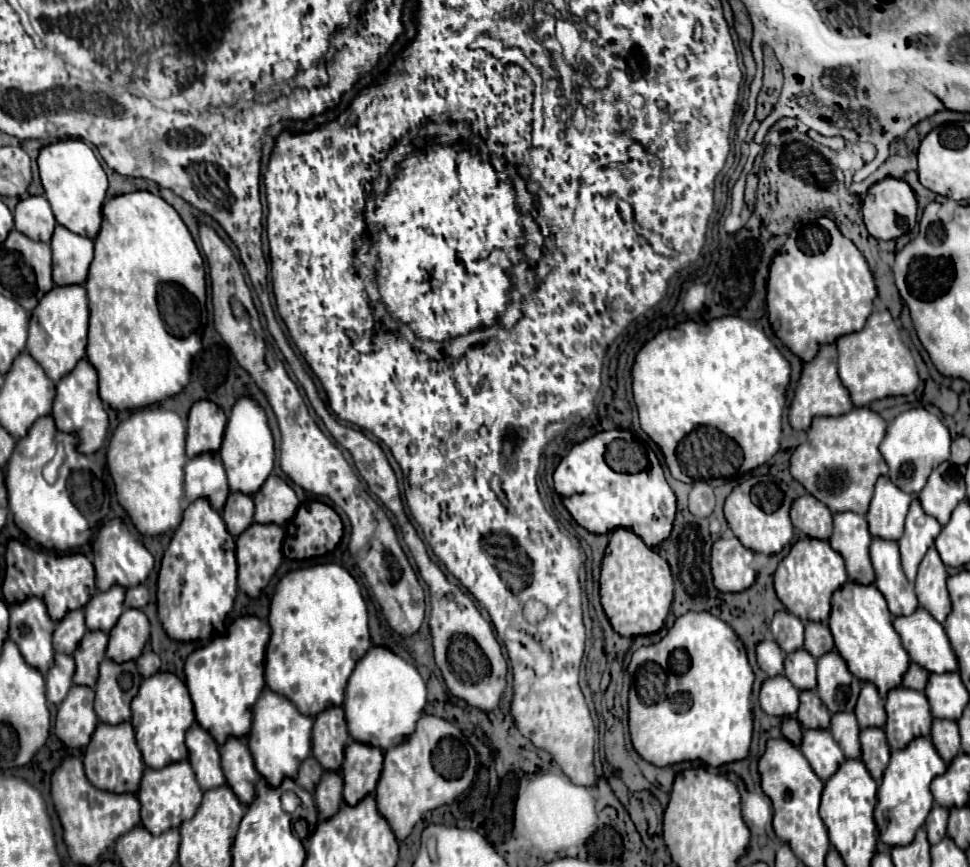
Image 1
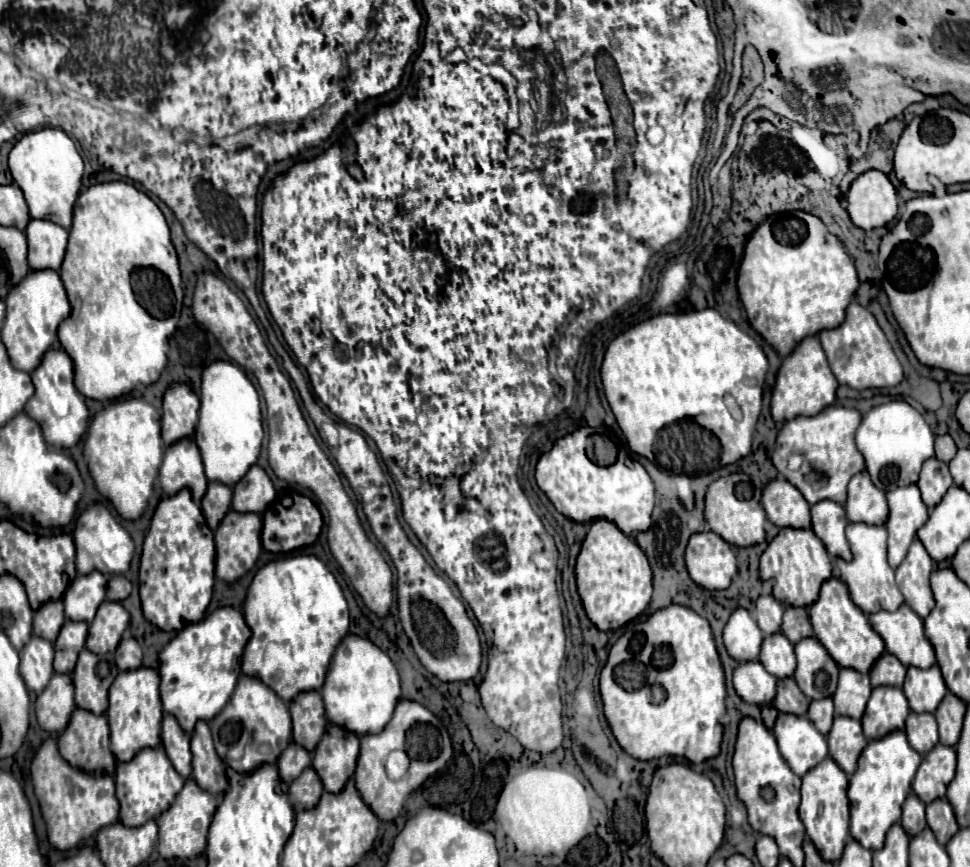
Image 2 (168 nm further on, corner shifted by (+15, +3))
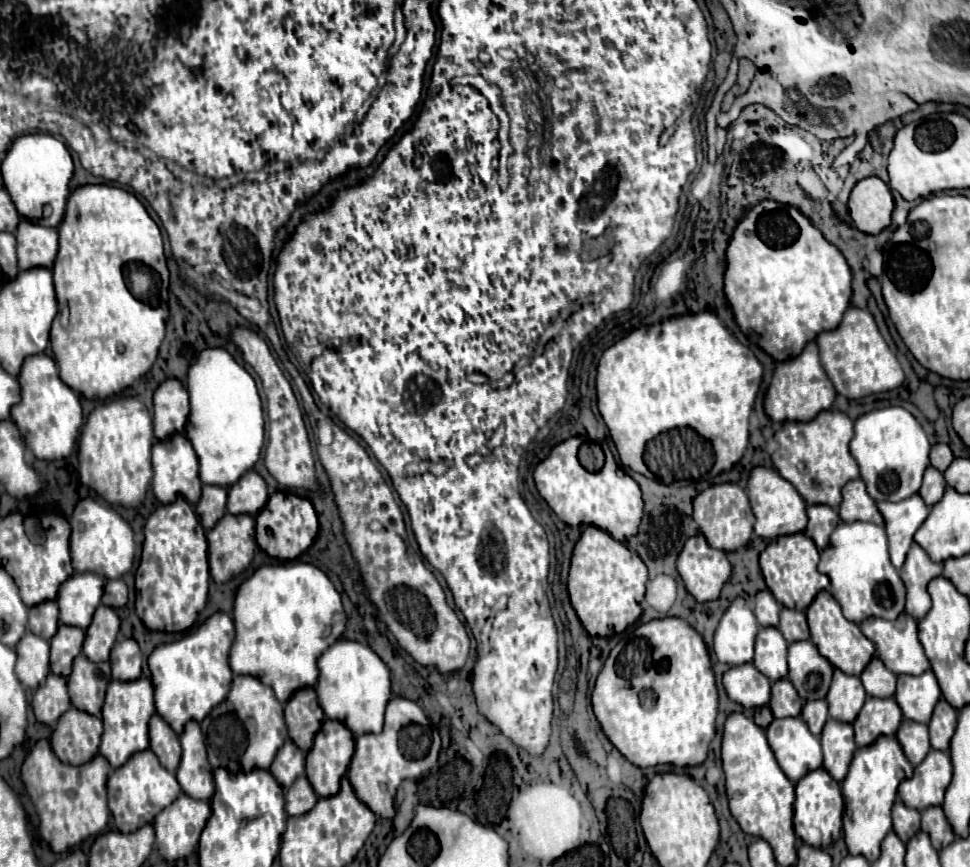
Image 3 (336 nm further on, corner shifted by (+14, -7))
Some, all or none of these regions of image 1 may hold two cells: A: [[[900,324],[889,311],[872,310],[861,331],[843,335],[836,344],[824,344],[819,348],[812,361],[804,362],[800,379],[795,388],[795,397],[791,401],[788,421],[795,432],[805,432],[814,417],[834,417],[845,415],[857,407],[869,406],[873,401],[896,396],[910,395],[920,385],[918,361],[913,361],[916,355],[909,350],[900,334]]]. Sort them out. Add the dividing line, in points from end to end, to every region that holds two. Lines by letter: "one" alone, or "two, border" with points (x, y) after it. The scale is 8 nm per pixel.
A: two, border (836, 344), (838, 377), (854, 405)

